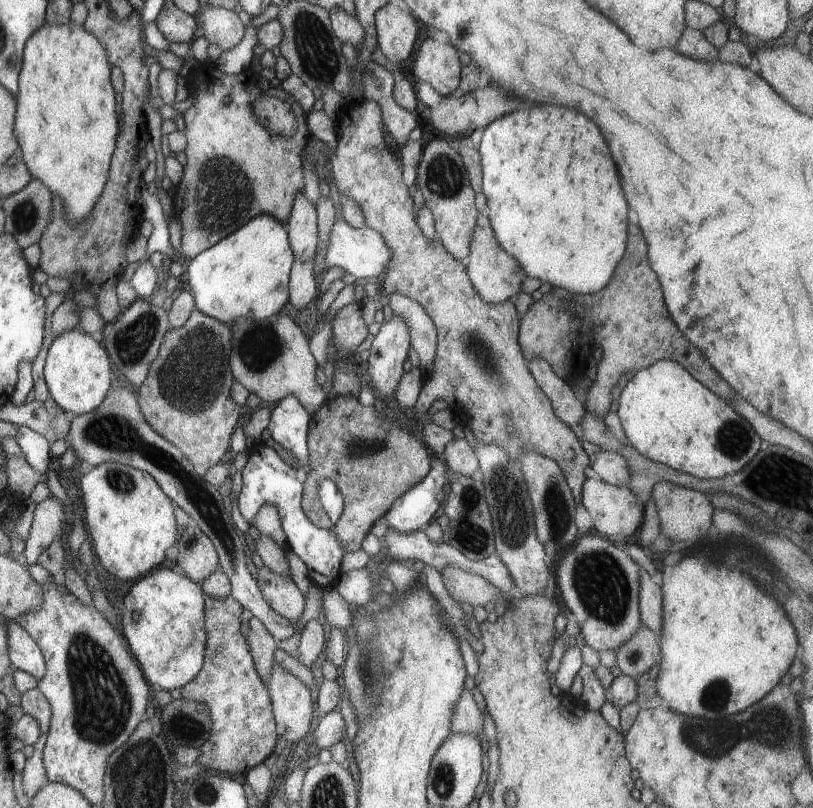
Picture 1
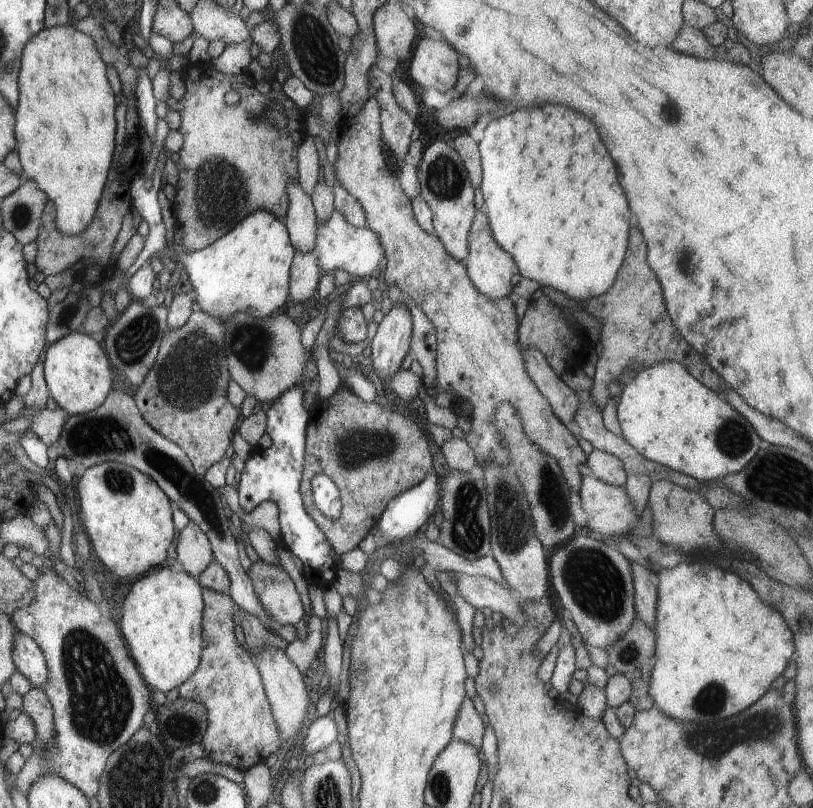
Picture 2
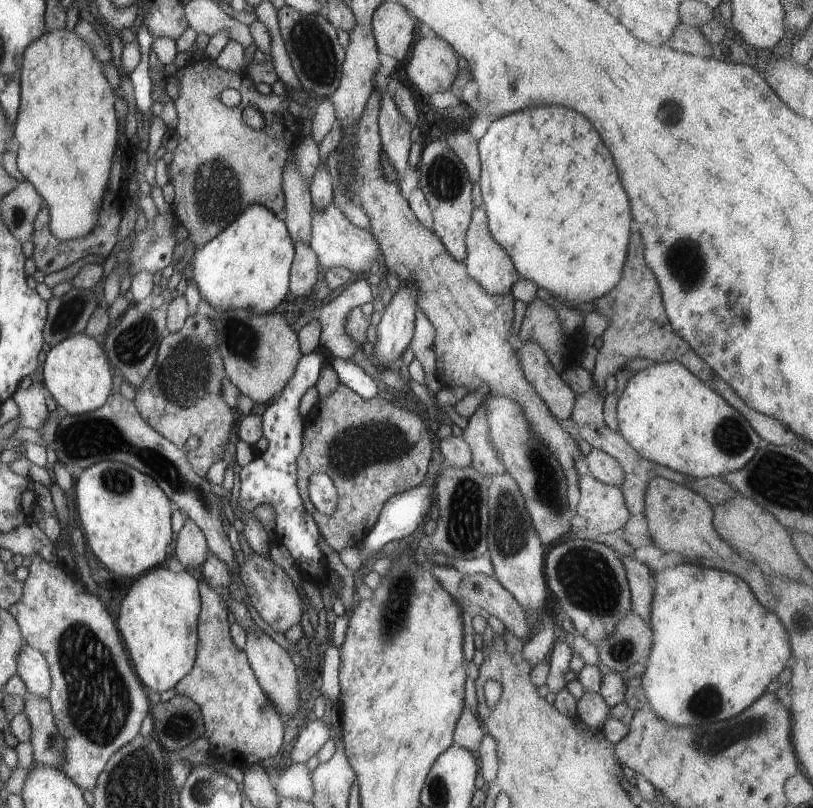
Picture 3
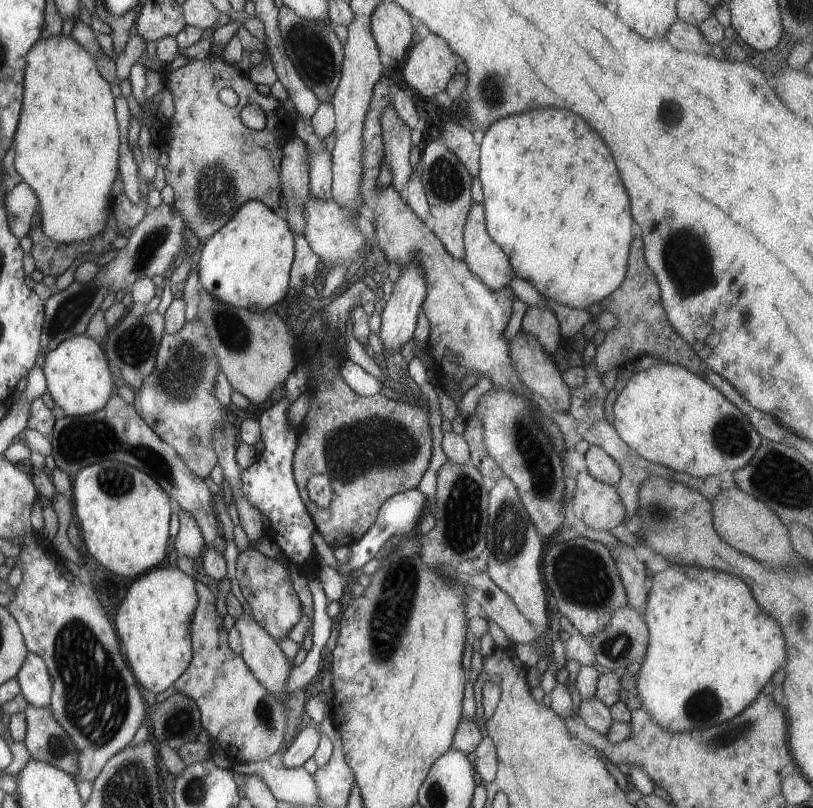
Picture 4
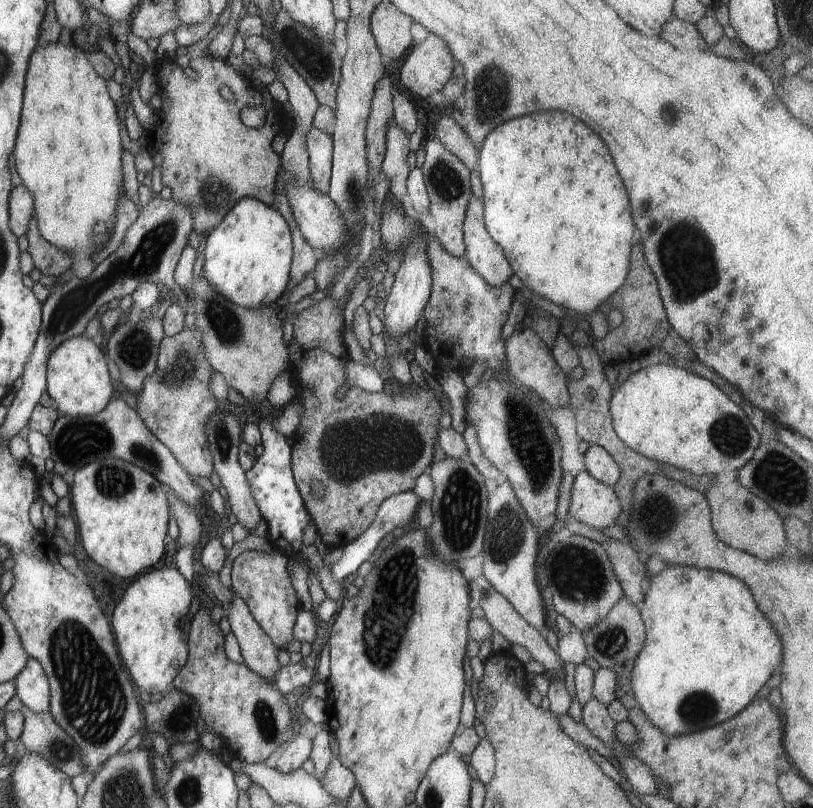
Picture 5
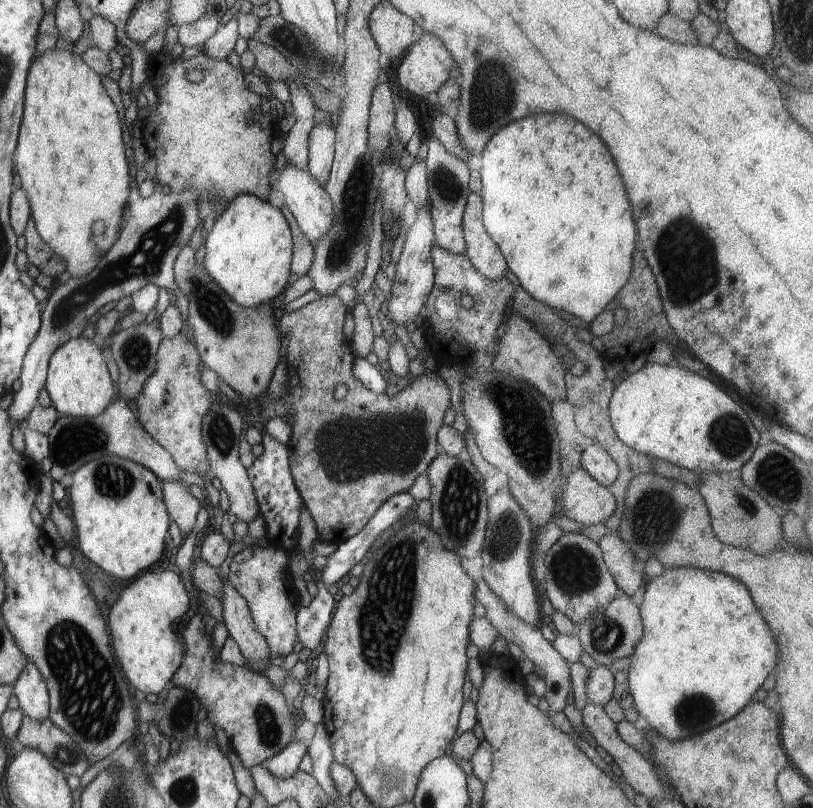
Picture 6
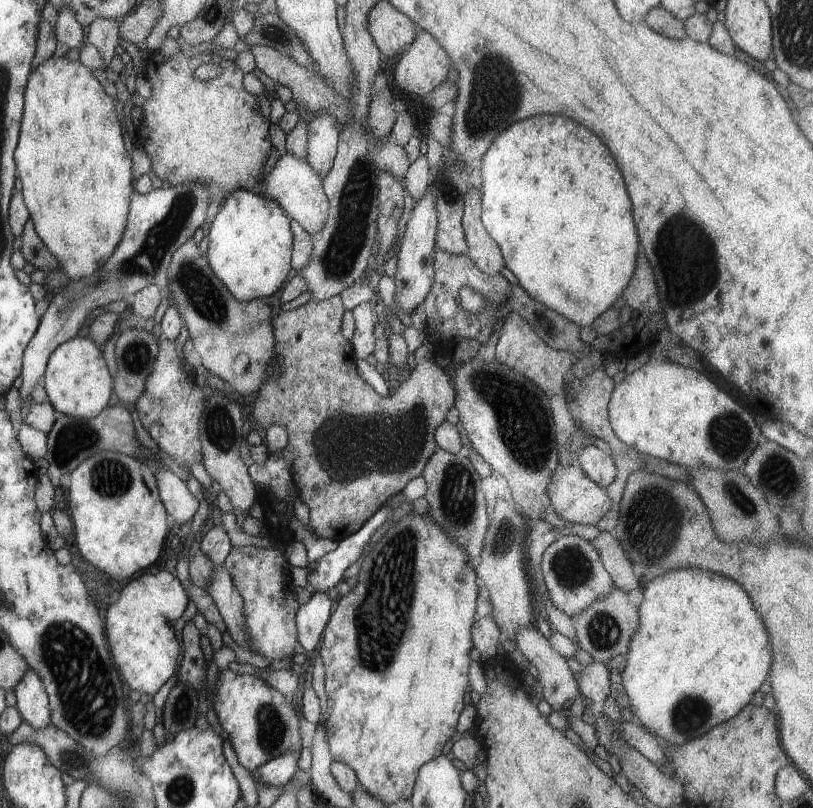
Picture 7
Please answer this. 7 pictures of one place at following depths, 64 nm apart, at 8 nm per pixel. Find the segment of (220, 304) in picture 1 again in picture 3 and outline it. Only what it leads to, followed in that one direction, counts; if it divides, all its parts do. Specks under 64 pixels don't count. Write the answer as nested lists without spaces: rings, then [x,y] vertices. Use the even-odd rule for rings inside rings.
[[[258,204],[247,206],[231,224],[213,236],[199,250],[191,250],[183,261],[197,286],[200,302],[206,302],[217,310],[241,309],[255,314],[265,314],[275,308],[287,296],[290,264],[294,257],[294,242],[287,232],[284,221],[275,217],[268,208]]]

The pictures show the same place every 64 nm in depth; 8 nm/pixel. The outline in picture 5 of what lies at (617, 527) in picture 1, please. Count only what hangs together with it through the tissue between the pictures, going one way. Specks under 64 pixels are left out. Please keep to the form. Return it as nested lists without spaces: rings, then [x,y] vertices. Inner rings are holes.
[[[586,470],[573,476],[569,494],[567,517],[594,529],[613,526],[621,512],[613,486],[597,482]]]

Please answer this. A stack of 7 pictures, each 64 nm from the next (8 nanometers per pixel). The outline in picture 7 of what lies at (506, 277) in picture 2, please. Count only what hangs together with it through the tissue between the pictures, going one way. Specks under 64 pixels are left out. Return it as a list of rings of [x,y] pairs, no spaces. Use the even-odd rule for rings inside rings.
[[[468,188],[463,194],[463,202],[461,226],[467,245],[466,255],[481,272],[493,276],[501,272],[504,260],[498,244],[487,234],[480,220],[481,191]]]

